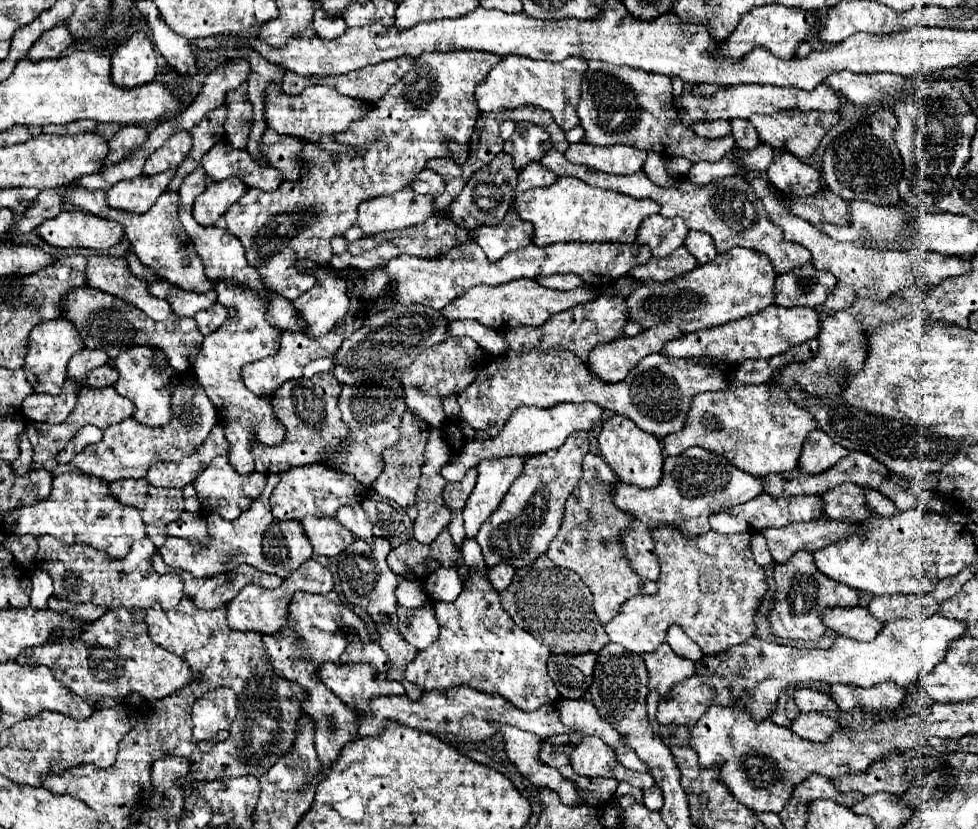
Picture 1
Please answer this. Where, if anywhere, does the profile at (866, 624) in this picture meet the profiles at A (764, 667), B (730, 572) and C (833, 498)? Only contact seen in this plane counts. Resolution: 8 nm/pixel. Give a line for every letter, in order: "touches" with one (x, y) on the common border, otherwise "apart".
A: touches (860, 639)
B: apart
C: apart

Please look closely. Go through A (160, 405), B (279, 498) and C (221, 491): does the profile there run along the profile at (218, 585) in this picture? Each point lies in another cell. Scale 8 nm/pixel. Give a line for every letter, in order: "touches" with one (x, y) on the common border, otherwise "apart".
A: apart
B: apart
C: apart

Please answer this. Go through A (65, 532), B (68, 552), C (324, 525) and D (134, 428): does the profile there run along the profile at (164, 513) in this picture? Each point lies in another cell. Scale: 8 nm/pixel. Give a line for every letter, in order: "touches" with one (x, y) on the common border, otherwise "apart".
A: touches (131, 505)
B: touches (152, 542)
C: apart
D: touches (126, 478)

